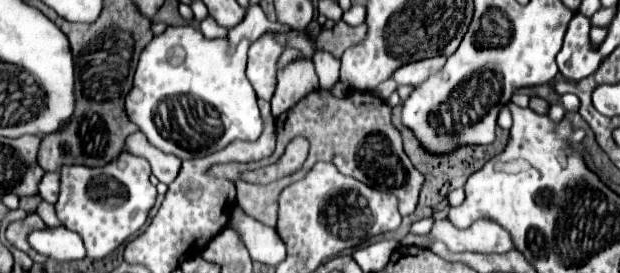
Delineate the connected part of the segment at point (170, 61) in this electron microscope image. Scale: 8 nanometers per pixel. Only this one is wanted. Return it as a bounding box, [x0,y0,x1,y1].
[125,26,263,160]

